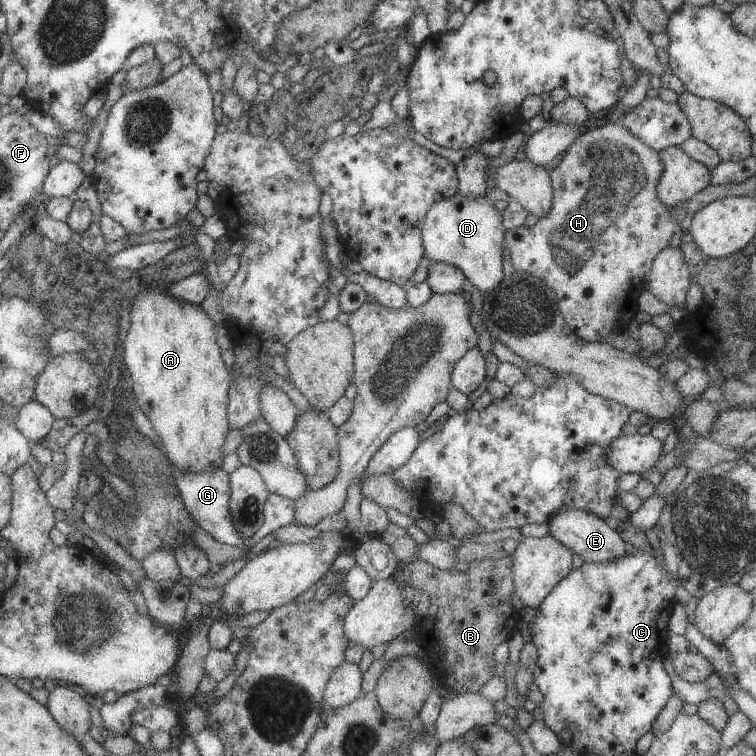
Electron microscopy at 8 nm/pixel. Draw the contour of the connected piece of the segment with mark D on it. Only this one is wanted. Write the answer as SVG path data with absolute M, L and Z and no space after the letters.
M456 193L435 202L427 210L420 236L423 252L431 262L446 263L461 270L464 278L479 290L481 298L485 298L499 286L499 280L504 278L501 268L502 252L505 252L504 232L501 214L495 210L491 201L484 196L473 200Z

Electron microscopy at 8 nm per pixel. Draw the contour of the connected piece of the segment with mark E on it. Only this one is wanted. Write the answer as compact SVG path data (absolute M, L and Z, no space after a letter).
M561 510L553 515L546 523L549 526L548 535L553 536L558 542L577 554L583 563L613 562L615 558L625 558L626 543L613 529L609 521L598 518L596 514L583 510Z

